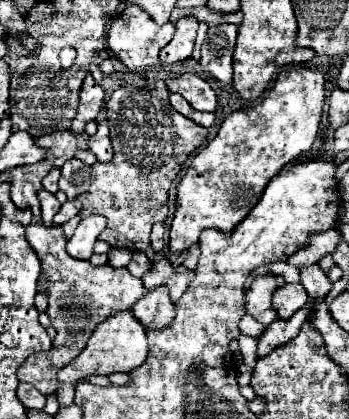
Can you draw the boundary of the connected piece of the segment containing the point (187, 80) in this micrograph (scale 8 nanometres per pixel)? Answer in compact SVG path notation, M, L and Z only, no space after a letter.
M181 74L177 78L171 78L167 80L167 88L171 92L179 92L195 110L201 110L201 112L217 110L215 90L195 74Z

